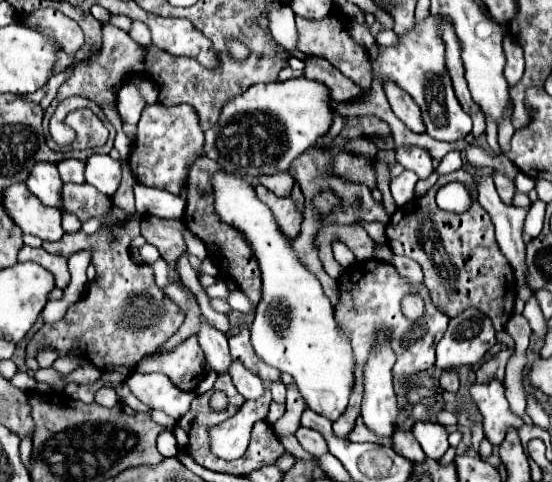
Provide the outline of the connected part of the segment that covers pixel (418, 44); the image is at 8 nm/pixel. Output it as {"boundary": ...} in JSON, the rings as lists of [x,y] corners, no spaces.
{"boundary":[[[428,16],[420,26],[414,26],[414,30],[406,36],[400,36],[400,44],[394,48],[380,46],[378,58],[372,62],[372,72],[382,74],[384,80],[394,80],[402,90],[406,90],[414,102],[422,110],[426,134],[434,140],[444,142],[456,142],[470,134],[472,120],[458,104],[452,82],[444,70],[444,44],[438,36],[438,20],[446,20],[444,16]]]}

